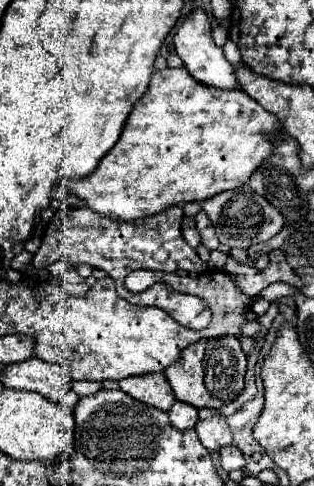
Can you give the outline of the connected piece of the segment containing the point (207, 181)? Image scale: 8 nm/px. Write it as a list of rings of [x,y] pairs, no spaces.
[[[167,67],[151,75],[147,93],[135,103],[119,141],[99,161],[97,169],[81,181],[65,179],[59,181],[59,185],[69,193],[77,193],[77,197],[85,199],[93,211],[109,219],[137,221],[171,205],[205,201],[217,193],[249,183],[251,175],[261,167],[261,161],[267,159],[267,155],[273,155],[273,147],[281,137],[283,127],[275,115],[255,103],[255,99],[251,99],[243,89],[227,91],[199,85],[191,79],[185,67]]]

